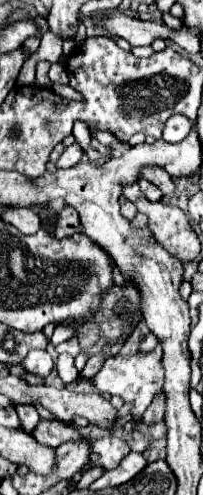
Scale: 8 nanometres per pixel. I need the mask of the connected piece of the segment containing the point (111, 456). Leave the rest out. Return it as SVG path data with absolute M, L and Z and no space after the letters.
M116 435L88 439L88 443L90 443L90 459L88 459L88 467L84 467L84 471L92 469L92 467L102 467L104 471L106 469L110 471L110 469L118 467L118 463L130 453L128 443Z

